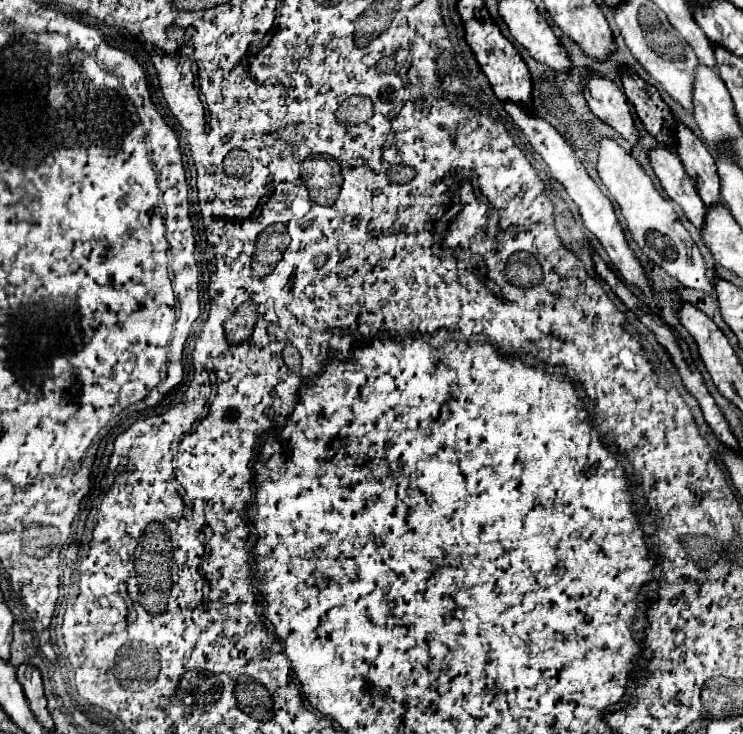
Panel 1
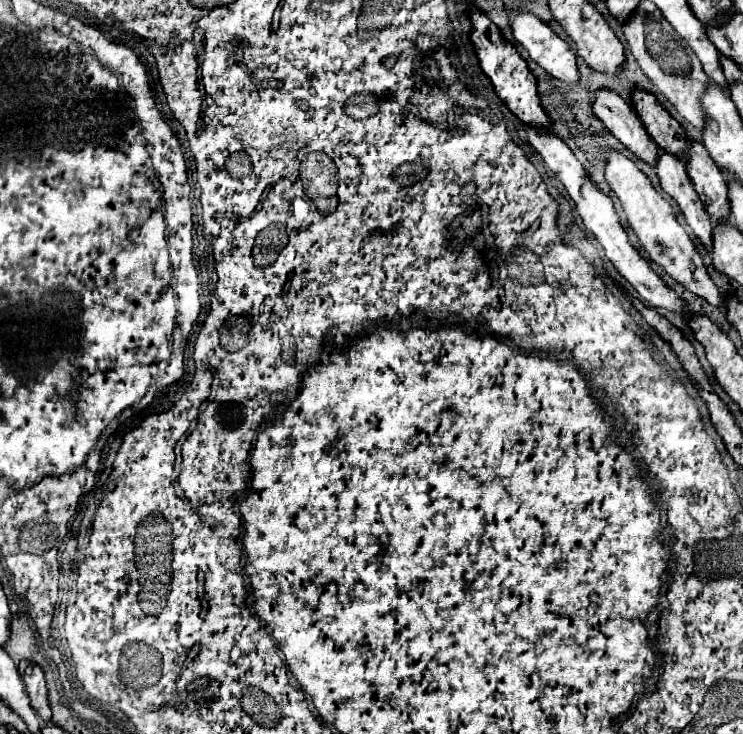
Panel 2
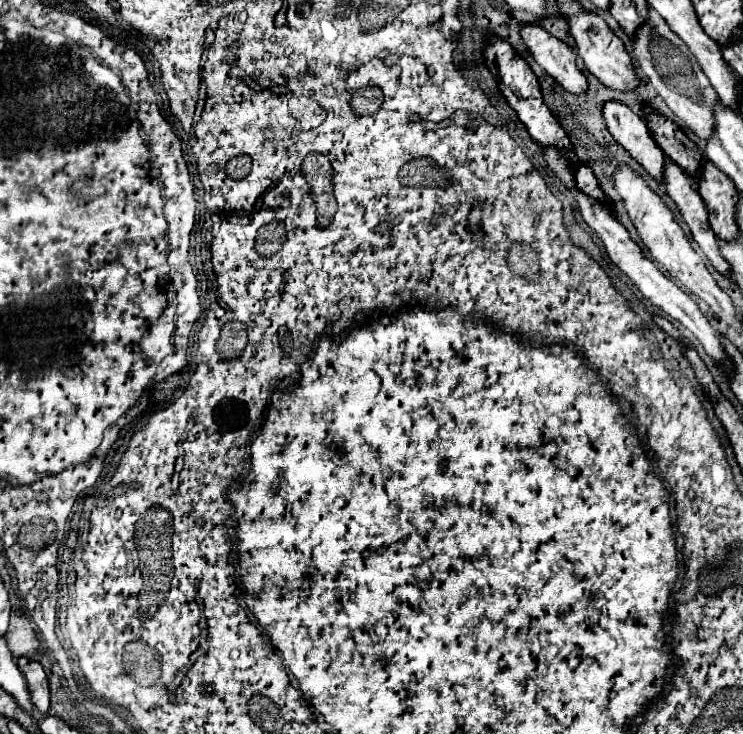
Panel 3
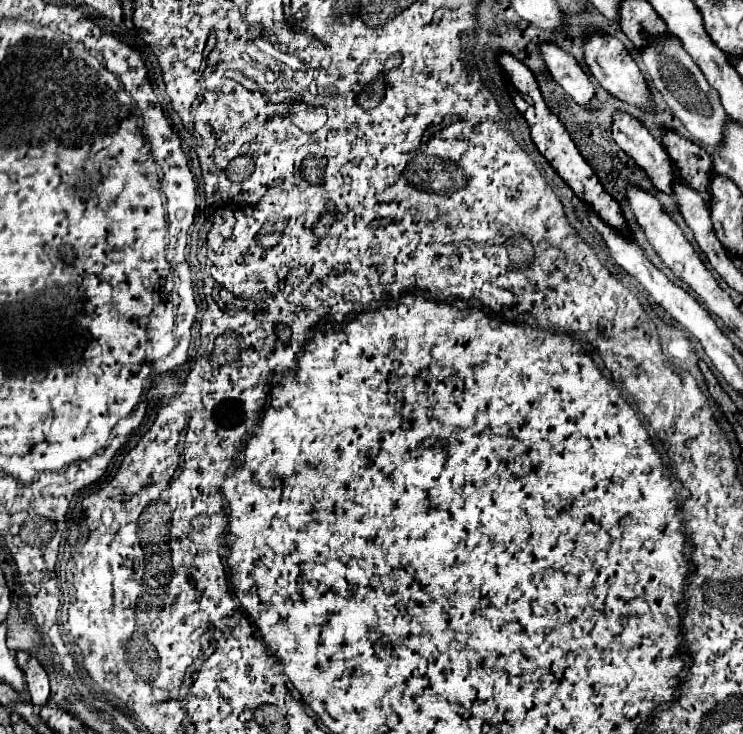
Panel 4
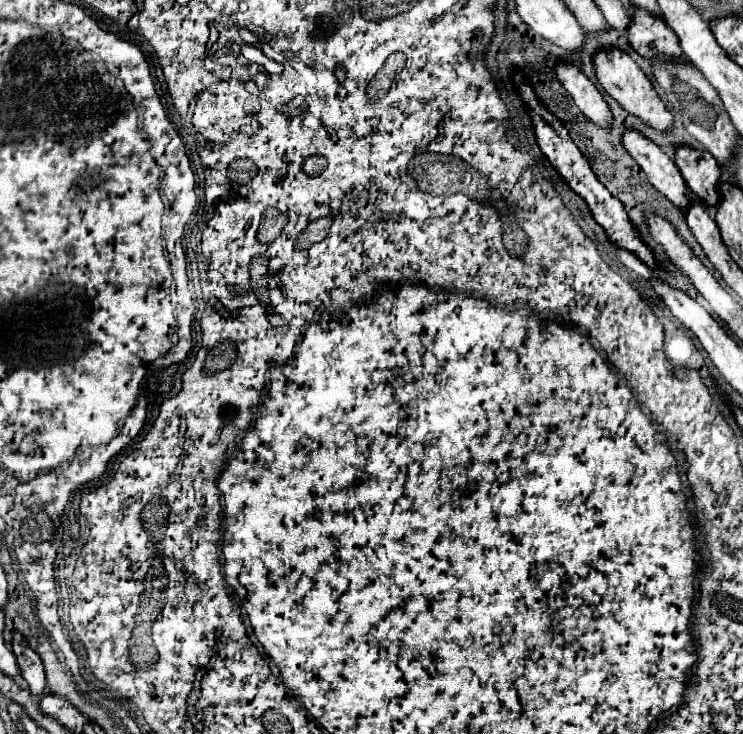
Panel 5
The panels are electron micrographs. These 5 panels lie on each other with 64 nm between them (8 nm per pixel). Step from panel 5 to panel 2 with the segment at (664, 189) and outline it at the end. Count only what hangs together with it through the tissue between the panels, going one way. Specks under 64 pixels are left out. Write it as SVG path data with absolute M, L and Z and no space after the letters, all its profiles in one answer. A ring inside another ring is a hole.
M600 88L594 92L592 110L628 150L632 150L638 158L642 158L650 166L656 164L658 146L652 144L636 112L622 96L618 96L610 88Z

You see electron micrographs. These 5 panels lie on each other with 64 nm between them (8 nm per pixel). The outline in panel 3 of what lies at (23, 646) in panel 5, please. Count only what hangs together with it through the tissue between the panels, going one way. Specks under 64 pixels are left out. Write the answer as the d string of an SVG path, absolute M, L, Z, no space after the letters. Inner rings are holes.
M20 658L18 660L18 668L26 678L32 704L40 710L40 714L46 716L50 712L50 692L48 692L46 674L44 674L40 662L34 662L34 660L28 660L28 658Z

